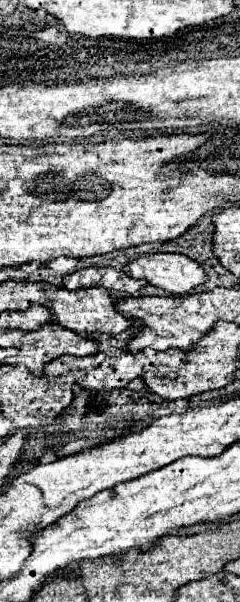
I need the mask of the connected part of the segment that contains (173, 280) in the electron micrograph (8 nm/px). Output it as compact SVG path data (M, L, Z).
M177 253L141 255L125 267L125 273L133 279L145 279L177 297L201 287L207 281L207 273L199 267L199 263L195 263L195 259L187 259Z

